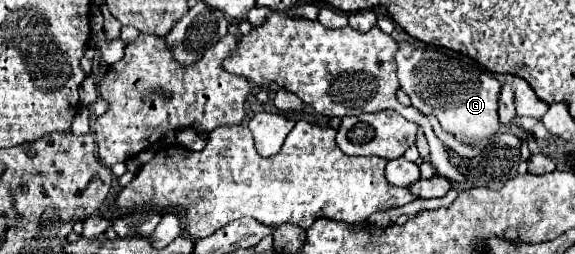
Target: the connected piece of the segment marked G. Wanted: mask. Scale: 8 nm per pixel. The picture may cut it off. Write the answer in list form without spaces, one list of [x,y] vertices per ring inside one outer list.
[[[397,43],[395,61],[401,89],[411,97],[411,105],[423,115],[435,115],[441,127],[455,135],[455,139],[475,145],[483,137],[491,137],[499,131],[501,121],[497,115],[497,103],[501,83],[489,75],[483,65],[457,51],[415,47],[411,43]]]

